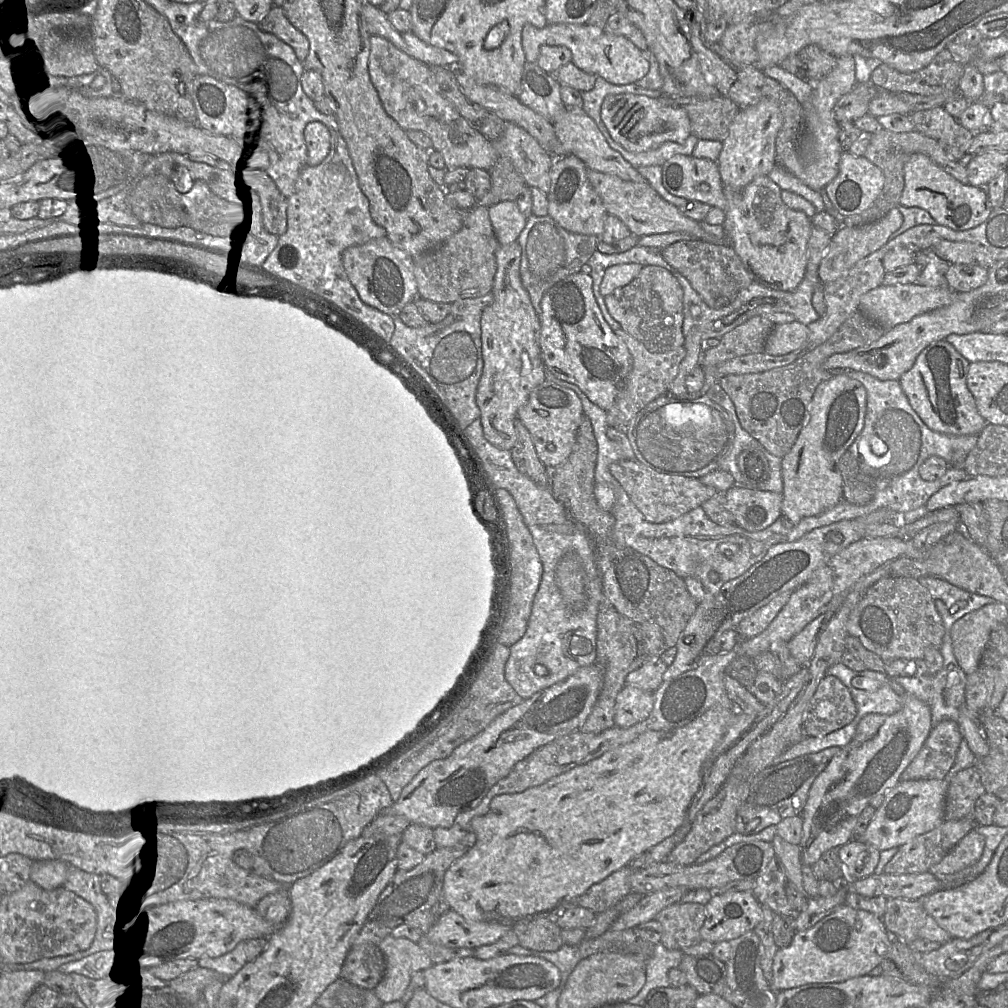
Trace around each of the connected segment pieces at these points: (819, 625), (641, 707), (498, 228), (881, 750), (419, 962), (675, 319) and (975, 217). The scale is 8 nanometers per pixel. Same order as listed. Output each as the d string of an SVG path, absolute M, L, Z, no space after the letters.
M828 610L807 624L803 630L793 639L787 642L791 655L802 666L808 665L814 655L814 651L820 635L826 629L829 621L838 610Z
M625 684L616 698L615 726L628 728L647 719L653 709L654 692Z
M500 201L488 208L489 218L500 245L517 241L526 224L526 217L516 201Z
M909 693L904 694L902 707L894 714L869 713L860 720L851 742L830 760L810 788L801 815L802 864L812 866L828 850L850 842L862 811L872 799L901 781L901 774L919 753L932 728L930 707Z
M389 934L377 947L384 955L386 967L382 980L373 991L383 1003L399 1001L412 974L433 965L417 943L405 938L394 938Z
M647 265L629 284L615 289L604 300L621 329L651 352L668 352L685 344L683 297L683 289L670 271L660 266Z
M915 153L904 164L904 189L900 205L926 210L935 223L954 231L965 231L983 223L992 209L988 184L963 184L939 168L927 155Z

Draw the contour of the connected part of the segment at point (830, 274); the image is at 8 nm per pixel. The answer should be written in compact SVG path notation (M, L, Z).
M897 208L891 209L881 219L857 227L840 226L831 236L829 246L819 264L818 277L822 284L833 282L846 274L860 259L879 250L889 240L890 235L903 223L903 216Z

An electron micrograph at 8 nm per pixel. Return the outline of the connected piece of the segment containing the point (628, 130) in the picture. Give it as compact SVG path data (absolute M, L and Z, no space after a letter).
M622 93L607 96L601 106L601 118L611 137L630 152L645 152L665 142L683 143L692 134L688 113L659 98Z

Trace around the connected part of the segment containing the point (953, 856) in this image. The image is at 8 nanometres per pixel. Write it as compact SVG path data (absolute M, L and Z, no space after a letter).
M972 830L937 864L930 867L929 873L935 877L954 874L976 863L982 856L985 838Z

